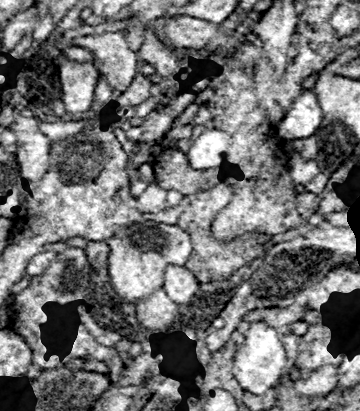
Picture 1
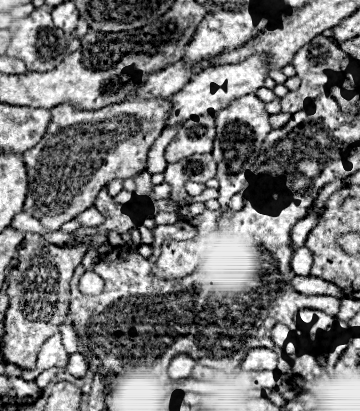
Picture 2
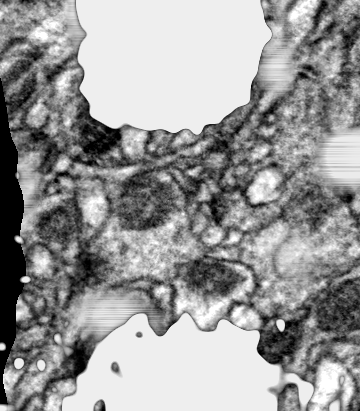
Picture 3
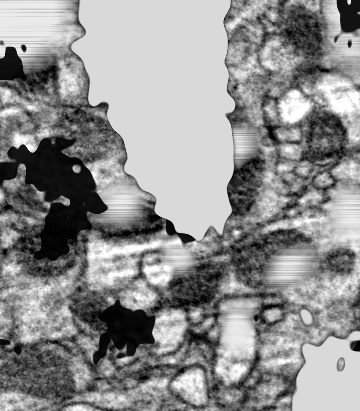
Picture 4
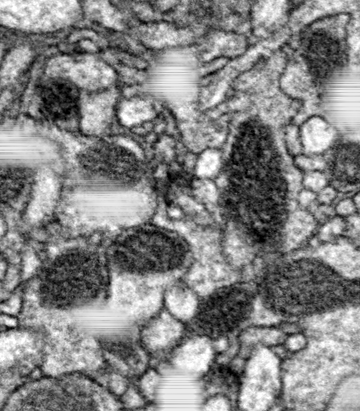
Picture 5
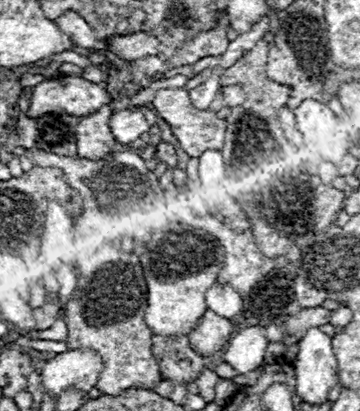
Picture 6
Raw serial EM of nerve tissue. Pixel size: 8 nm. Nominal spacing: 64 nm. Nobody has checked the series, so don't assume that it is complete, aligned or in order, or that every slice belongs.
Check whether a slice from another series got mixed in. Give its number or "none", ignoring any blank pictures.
2

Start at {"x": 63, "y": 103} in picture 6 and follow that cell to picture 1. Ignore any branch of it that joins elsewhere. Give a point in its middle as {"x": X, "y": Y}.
{"x": 77, "y": 55}

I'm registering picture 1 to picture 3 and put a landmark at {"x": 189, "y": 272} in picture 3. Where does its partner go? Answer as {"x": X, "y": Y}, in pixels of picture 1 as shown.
{"x": 126, "y": 232}

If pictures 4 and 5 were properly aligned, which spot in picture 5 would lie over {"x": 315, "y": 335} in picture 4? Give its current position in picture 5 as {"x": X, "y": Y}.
{"x": 340, "y": 363}

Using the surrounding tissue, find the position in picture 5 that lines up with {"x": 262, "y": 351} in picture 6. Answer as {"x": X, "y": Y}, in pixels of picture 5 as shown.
{"x": 210, "y": 362}

